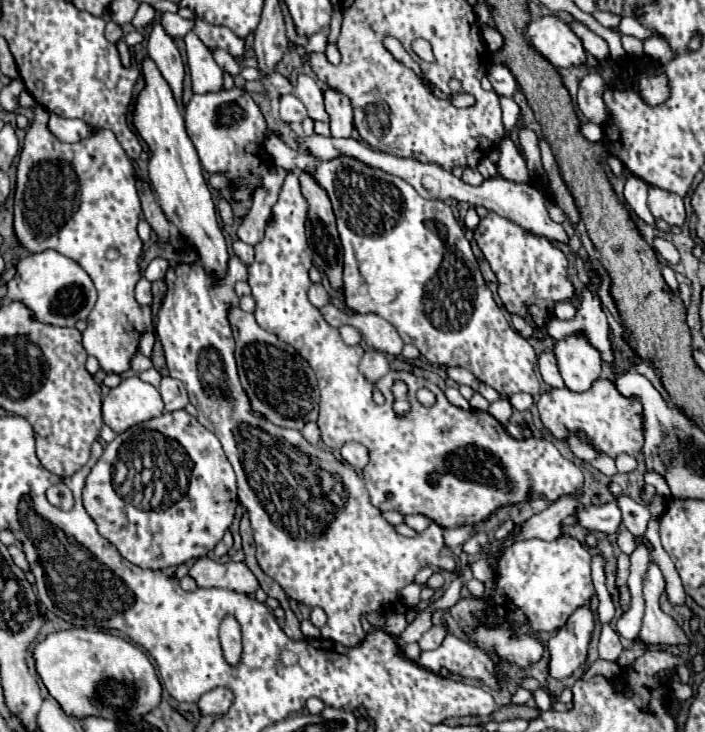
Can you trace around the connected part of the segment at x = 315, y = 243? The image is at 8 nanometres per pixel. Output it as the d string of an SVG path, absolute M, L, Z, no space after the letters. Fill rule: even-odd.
M299 174L301 180L301 192L305 196L305 200L309 202L309 218L307 218L307 238L309 238L309 246L313 250L313 264L315 268L325 274L331 282L333 290L341 290L343 288L343 266L341 266L341 242L339 242L339 234L335 228L335 214L331 210L331 202L325 194L325 190L313 180L313 176L309 174Z

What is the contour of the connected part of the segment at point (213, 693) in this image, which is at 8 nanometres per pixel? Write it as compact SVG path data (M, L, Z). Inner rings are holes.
M213 688L199 698L201 714L225 714L233 704L233 692L229 688Z

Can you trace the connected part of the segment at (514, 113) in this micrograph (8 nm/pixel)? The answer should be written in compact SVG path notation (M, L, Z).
M501 98L501 110L503 110L503 126L509 136L517 128L521 112L519 112L519 106L511 98Z

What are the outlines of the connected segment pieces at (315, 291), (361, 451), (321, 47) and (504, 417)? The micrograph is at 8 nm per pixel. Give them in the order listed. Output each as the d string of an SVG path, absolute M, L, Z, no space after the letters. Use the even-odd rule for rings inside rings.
M313 284L311 290L309 290L309 300L311 300L313 306L321 308L321 306L325 306L329 302L329 296L327 296L327 292L325 292L325 288L321 284Z
M347 442L343 448L341 448L341 456L343 460L347 460L355 470L363 470L369 462L369 452L363 444L359 442Z
M329 27L322 29L320 32L309 37L307 46L304 46L305 52L310 55L316 52L325 52L328 44Z
M501 398L501 400L497 400L497 402L493 402L491 404L491 408L489 408L489 414L493 416L493 418L497 418L501 424L505 424L509 418L511 418L511 404L509 404L509 400L505 400L505 398Z

